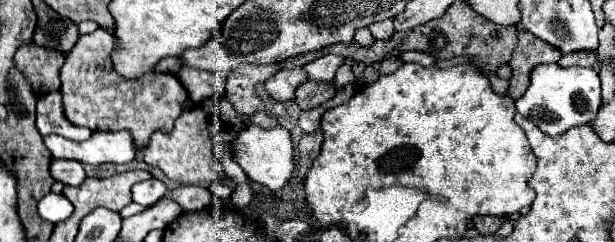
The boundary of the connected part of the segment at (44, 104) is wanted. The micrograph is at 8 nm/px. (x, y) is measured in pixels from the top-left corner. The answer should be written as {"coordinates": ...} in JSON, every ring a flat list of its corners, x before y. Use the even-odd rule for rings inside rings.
{"coordinates":[[52,91,48,95,38,97,38,105,36,105,36,127,42,135,50,135,50,133,58,133,66,139,72,141,86,141,92,131,72,125,66,115,64,115,64,107,62,107,62,93,60,91]]}

